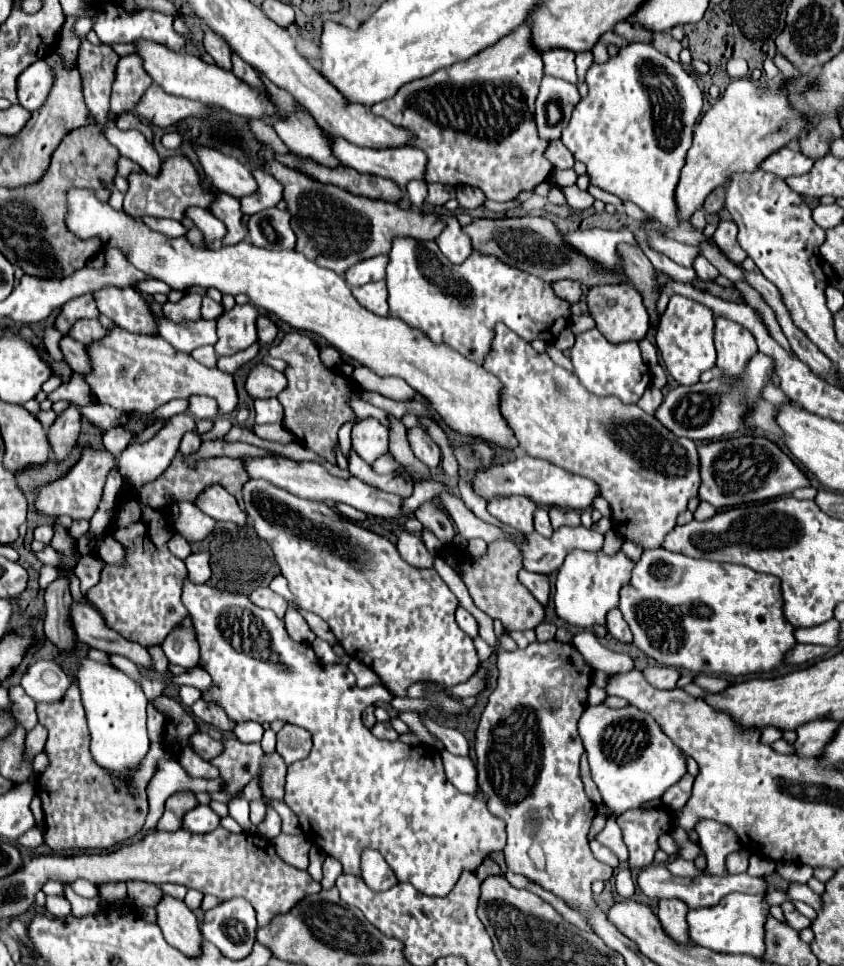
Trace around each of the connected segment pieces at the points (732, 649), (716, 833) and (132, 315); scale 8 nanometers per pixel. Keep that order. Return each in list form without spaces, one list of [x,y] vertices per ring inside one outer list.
[[[665,548],[643,550],[633,568],[629,586],[621,590],[619,610],[633,632],[633,644],[657,660],[659,664],[683,668],[689,672],[747,676],[771,672],[785,664],[785,654],[797,644],[793,626],[783,614],[781,582],[773,574],[755,572],[739,564],[711,562],[705,558],[689,558]]]
[[[707,820],[699,822],[697,830],[699,846],[707,856],[707,872],[709,874],[727,874],[725,856],[739,850],[739,838],[735,830],[729,826],[721,826],[721,822]]]
[[[103,288],[95,292],[95,302],[101,314],[109,316],[117,326],[129,332],[143,332],[157,336],[157,322],[151,316],[151,308],[139,290],[127,288]]]

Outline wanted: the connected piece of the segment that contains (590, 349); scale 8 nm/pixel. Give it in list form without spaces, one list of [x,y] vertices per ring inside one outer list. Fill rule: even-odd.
[[[597,328],[575,336],[575,346],[571,348],[571,362],[575,366],[573,372],[587,390],[599,396],[613,394],[627,404],[637,404],[645,388],[651,384],[651,372],[641,358],[639,344],[635,340],[613,344]]]

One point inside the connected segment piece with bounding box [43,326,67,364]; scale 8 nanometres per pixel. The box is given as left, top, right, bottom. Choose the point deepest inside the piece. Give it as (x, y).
(52, 337)

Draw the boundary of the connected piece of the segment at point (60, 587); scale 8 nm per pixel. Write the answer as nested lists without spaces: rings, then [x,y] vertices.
[[[65,578],[51,582],[45,590],[45,636],[59,650],[71,650],[75,644],[75,634],[69,626],[71,600],[73,598],[69,592],[69,582]]]

